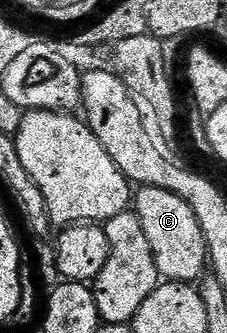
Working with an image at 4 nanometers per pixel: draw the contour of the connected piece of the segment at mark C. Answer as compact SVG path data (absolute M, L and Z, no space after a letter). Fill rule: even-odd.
M142 187L135 192L134 210L138 221L142 221L150 249L154 249L154 265L158 265L161 276L174 283L195 284L205 274L208 246L194 209L166 189Z

